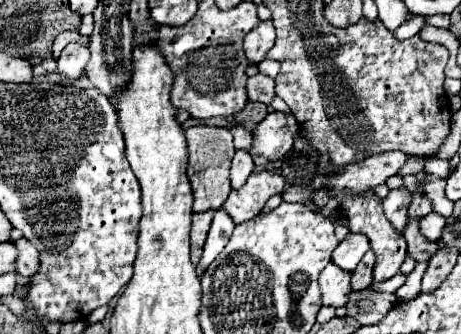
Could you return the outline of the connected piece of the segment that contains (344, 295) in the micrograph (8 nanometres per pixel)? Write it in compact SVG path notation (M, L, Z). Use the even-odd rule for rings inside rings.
M329 263L321 275L319 275L319 285L323 293L323 305L329 307L343 307L349 301L351 289L351 273L339 269L335 263Z

